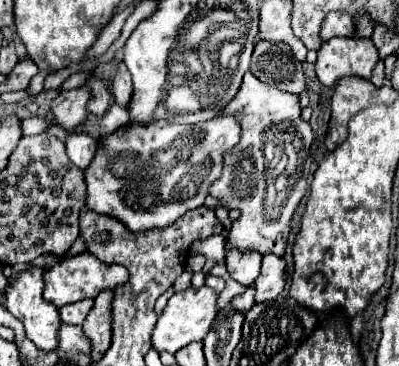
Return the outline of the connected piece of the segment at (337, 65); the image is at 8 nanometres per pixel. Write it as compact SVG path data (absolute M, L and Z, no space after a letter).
M336 37L328 43L322 43L322 47L318 49L316 77L330 89L342 77L356 75L362 79L370 79L376 61L380 61L378 49L370 39Z

